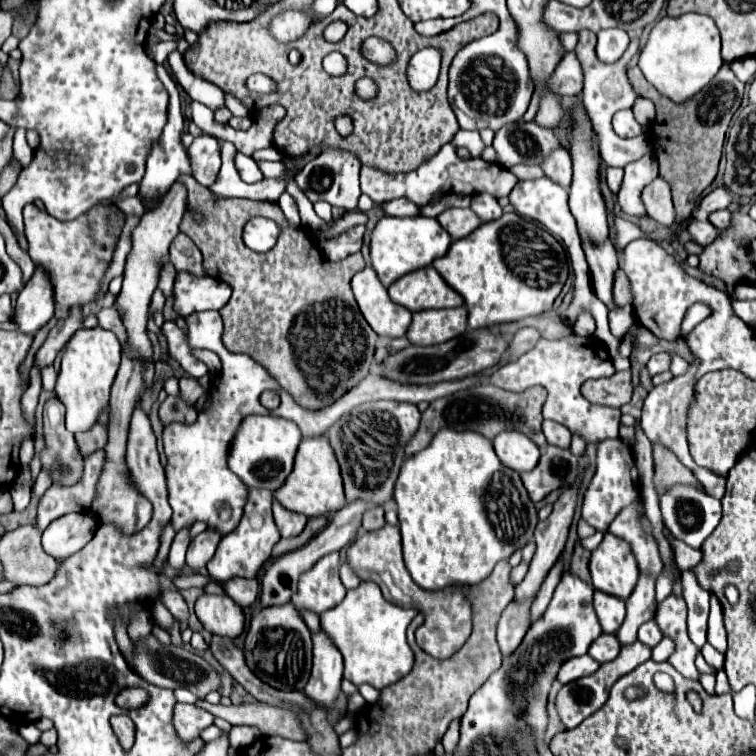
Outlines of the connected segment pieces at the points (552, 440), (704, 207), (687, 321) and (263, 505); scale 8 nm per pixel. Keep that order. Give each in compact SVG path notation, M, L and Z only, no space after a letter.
M544 420L542 422L542 432L548 440L548 444L554 444L554 446L560 446L560 448L568 448L570 446L570 430L564 428L562 424L558 422L552 422L552 420Z
M720 186L720 188L712 190L708 196L702 198L698 212L710 214L710 212L716 212L716 210L722 210L722 208L730 208L732 202L734 202L734 194L726 186Z
M694 304L694 306L686 312L686 318L684 318L684 322L682 322L682 332L690 332L690 330L692 330L698 322L702 322L708 314L710 314L708 306L704 306L704 304Z
M250 488L250 498L244 508L244 516L234 532L224 536L216 548L214 558L206 564L208 574L216 582L226 582L230 578L256 578L262 564L268 560L272 546L280 540L280 532L272 518L272 492Z

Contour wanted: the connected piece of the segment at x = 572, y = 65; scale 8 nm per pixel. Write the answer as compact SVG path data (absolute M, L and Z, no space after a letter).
M574 52L564 54L552 76L548 78L548 88L558 96L576 96L582 90L582 68Z

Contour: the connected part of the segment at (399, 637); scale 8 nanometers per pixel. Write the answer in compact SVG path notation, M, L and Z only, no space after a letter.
M362 582L332 610L320 616L322 630L330 636L344 658L344 678L352 684L370 684L378 690L404 678L414 664L414 654L406 644L406 628L418 612L384 600L378 584Z

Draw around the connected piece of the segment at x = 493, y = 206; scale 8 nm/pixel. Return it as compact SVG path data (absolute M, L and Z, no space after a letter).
M474 194L472 196L472 206L470 206L482 222L490 222L502 216L502 208L498 204L498 200L490 194Z

